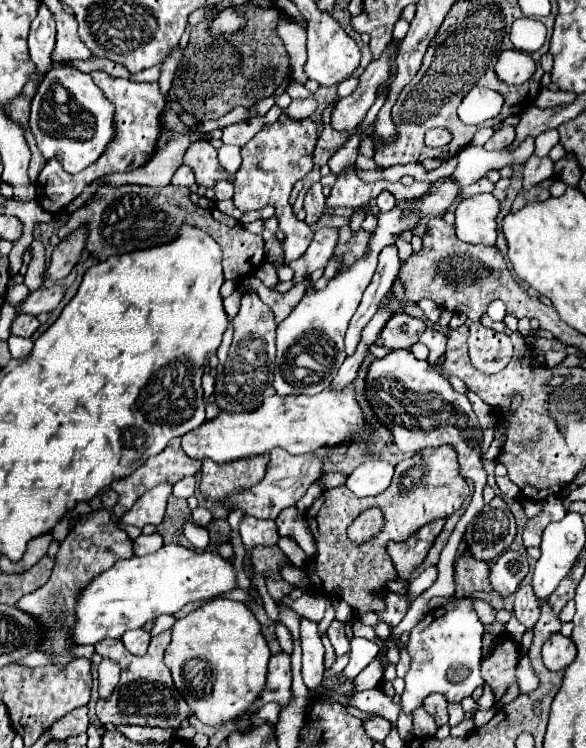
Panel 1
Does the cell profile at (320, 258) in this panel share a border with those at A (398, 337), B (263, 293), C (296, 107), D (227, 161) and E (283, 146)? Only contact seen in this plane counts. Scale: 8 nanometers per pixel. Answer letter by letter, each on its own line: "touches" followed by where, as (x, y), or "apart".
A: apart
B: touches (302, 279)
C: apart
D: apart
E: touches (305, 250)

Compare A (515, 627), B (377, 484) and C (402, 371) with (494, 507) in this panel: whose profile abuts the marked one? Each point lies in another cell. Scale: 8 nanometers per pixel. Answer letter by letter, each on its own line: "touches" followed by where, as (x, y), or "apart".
A: apart
B: apart
C: touches (472, 519)

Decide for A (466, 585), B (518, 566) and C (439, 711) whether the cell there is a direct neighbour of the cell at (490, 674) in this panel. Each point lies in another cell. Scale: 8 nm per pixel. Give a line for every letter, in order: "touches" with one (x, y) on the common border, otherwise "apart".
A: apart
B: apart
C: apart

